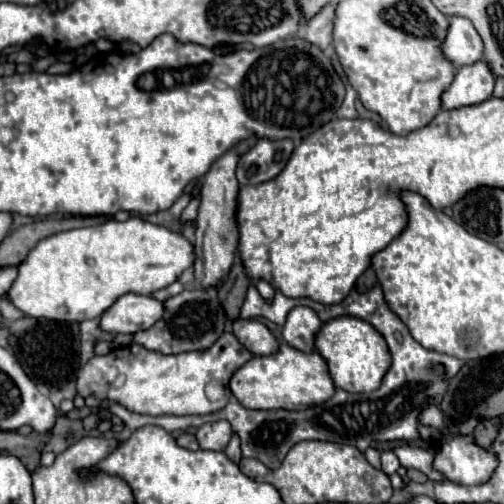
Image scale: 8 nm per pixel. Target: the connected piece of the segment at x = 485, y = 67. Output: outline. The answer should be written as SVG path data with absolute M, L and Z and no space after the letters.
M478 60L470 66L460 66L452 86L442 96L442 108L452 110L460 106L472 106L492 96L496 76L486 60Z

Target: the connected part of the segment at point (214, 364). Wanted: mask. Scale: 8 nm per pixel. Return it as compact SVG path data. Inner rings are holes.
M224 332L210 348L180 352L180 354L160 354L154 350L146 350L144 346L132 342L124 348L114 348L106 356L94 356L78 374L78 394L90 396L94 394L98 400L112 400L128 410L138 410L138 414L210 414L222 410L228 400L228 382L232 374L246 364L252 354L236 340L232 332ZM212 386L222 388L222 396L214 398Z

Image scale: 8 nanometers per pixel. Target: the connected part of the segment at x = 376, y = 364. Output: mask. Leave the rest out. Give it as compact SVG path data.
M340 316L326 322L316 336L316 350L328 362L334 384L346 392L374 392L392 366L384 336L370 322L352 316Z

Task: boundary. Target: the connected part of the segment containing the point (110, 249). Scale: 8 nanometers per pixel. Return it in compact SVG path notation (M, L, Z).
M130 216L126 222L108 220L98 226L60 232L38 242L18 266L18 278L8 296L26 316L82 322L98 318L128 292L154 294L170 286L194 260L194 244L182 232L152 224L140 216Z

